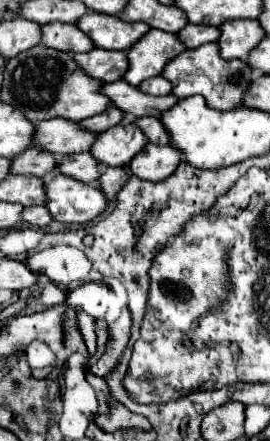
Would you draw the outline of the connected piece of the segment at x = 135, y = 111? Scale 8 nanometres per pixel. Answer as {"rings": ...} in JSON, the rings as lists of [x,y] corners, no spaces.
{"rings":[[[124,79],[104,85],[102,93],[108,95],[118,109],[132,113],[134,117],[160,117],[168,107],[174,107],[178,103],[178,97],[172,93],[156,99],[154,95],[144,95],[138,87],[128,85]]]}

